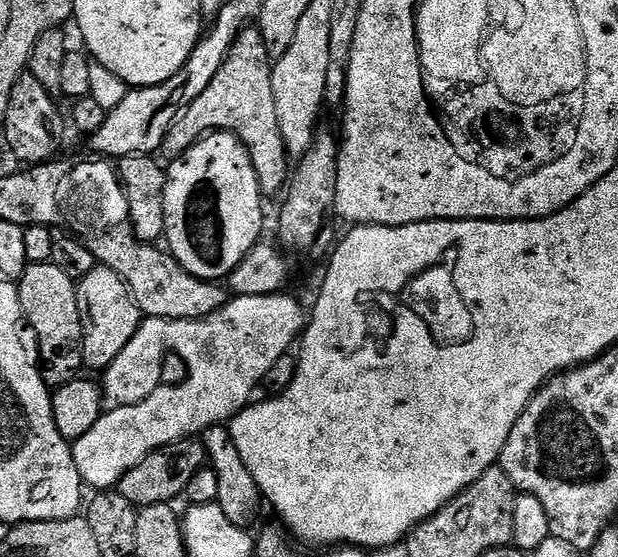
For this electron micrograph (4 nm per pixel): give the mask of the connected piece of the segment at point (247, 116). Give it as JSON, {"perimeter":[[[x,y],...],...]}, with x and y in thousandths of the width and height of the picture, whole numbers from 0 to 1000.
{"perimeter":[[[416,47],[398,48],[382,68],[350,140],[337,147],[337,162],[330,162],[330,169],[324,169],[311,190],[298,196],[275,228],[261,271],[270,273],[275,284],[296,280],[341,237],[372,237],[388,246],[405,271],[426,354],[437,355],[455,338],[458,343],[472,316],[472,287],[463,271],[463,257],[453,237],[453,212],[447,205],[447,176],[440,169],[442,131],[440,102],[434,97],[434,83],[427,83],[427,61],[421,61]]]}

